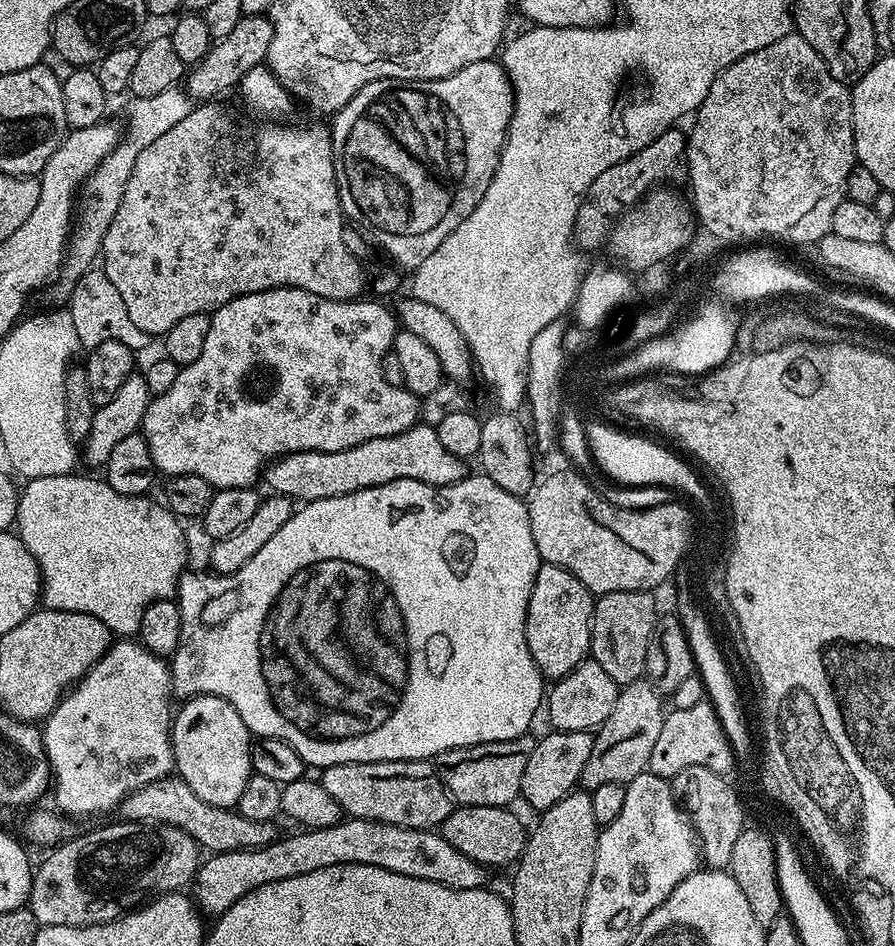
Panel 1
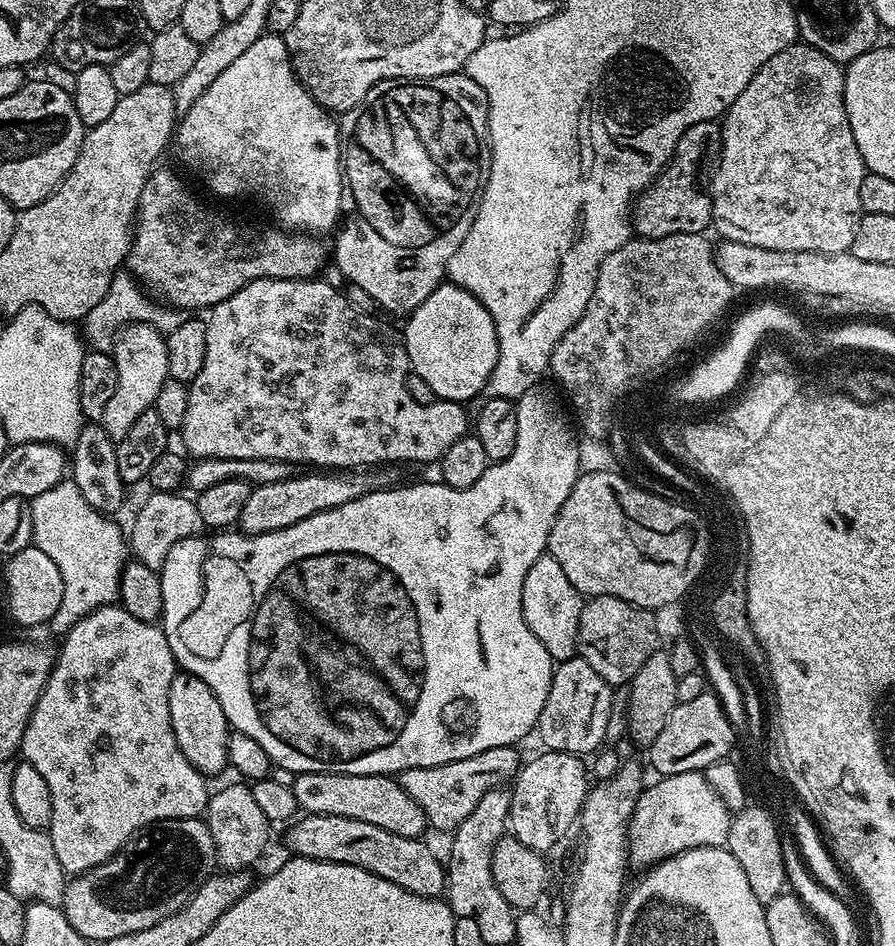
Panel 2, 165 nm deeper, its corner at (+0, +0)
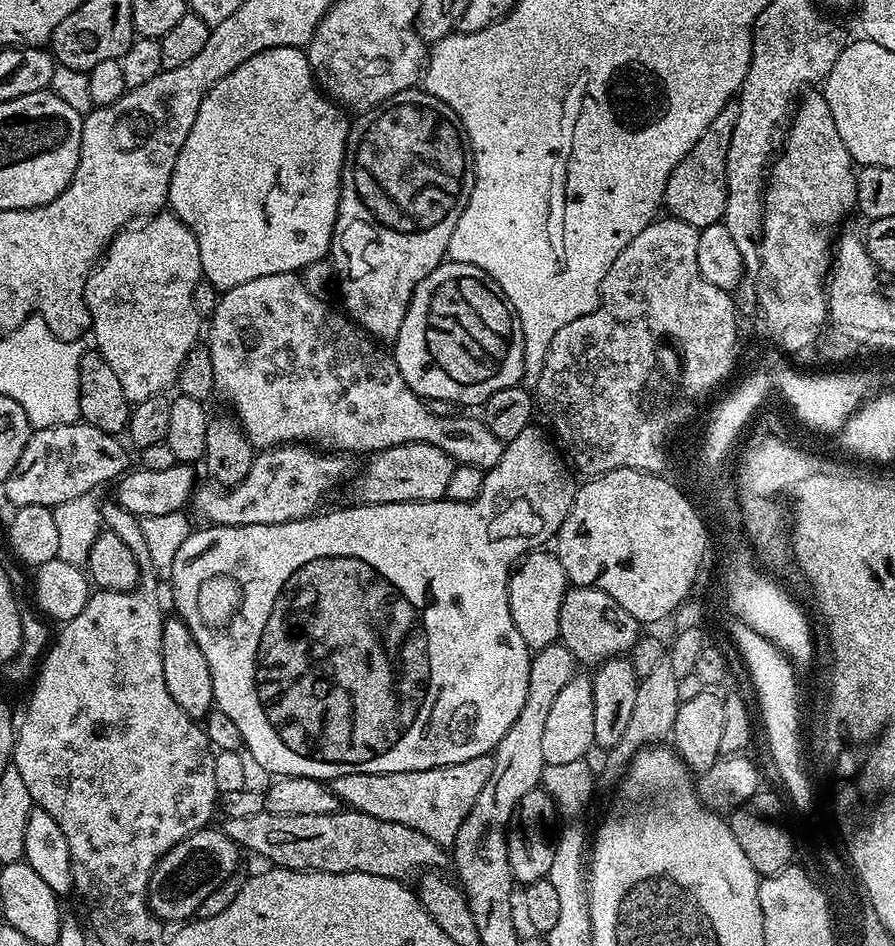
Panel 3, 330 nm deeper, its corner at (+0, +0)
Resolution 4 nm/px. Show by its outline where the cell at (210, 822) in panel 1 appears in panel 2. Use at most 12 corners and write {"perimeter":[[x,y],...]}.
{"perimeter":[[338,814],[284,830],[292,856],[358,866],[419,896],[445,865],[414,836]]}

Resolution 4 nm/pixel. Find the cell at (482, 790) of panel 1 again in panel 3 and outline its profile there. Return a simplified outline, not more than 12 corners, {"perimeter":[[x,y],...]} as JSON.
{"perimeter":[[486,755],[430,770],[342,774],[341,805],[451,846]]}

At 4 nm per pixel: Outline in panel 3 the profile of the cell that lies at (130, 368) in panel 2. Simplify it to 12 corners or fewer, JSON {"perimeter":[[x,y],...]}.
{"perimeter":[[168,210],[117,232],[84,287],[129,405],[202,336],[196,236]]}

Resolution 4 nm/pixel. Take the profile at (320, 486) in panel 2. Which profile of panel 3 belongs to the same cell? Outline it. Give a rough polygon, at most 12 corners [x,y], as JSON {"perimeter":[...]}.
{"perimeter":[[426,442],[373,452],[362,504],[442,500],[456,461]]}

